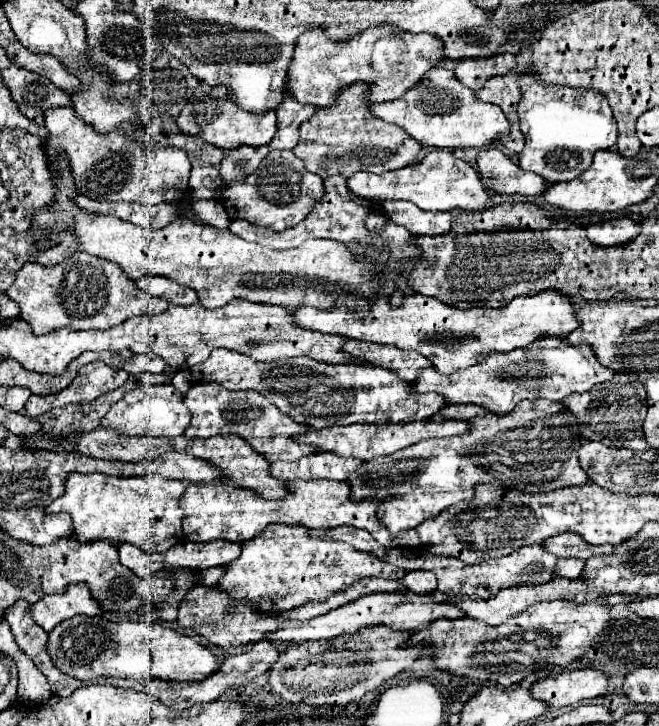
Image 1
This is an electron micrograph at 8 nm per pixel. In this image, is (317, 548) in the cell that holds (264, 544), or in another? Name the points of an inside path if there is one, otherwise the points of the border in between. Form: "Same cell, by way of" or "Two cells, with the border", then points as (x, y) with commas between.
Same cell, by way of (281, 560)

